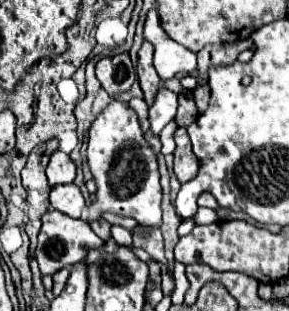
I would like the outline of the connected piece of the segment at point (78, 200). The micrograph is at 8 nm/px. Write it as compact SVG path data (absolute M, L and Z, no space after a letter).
M74 183L54 185L50 191L50 205L56 211L62 211L70 217L80 217L82 209L84 209L84 197Z

